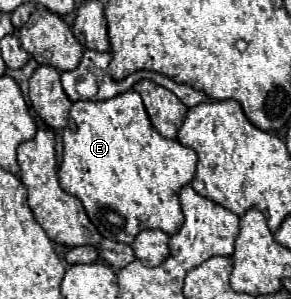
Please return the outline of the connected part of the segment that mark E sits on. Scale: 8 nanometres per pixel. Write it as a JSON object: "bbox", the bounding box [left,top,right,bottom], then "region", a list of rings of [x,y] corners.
{"bbox":[59,90,197,244],"region":[[[127,90],[109,100],[77,100],[71,106],[71,118],[75,120],[77,130],[63,130],[63,162],[59,168],[59,184],[67,194],[81,200],[99,234],[113,242],[131,244],[141,232],[141,222],[147,220],[151,220],[151,230],[157,228],[167,234],[175,234],[185,220],[179,206],[179,190],[193,180],[197,154],[177,140],[163,138],[151,126],[143,100],[135,90]]]}

